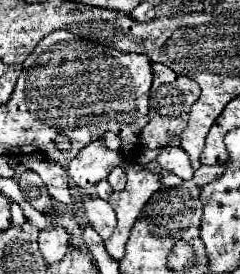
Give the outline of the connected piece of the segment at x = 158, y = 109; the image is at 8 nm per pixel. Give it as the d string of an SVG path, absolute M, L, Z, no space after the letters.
M152 63L152 89L150 89L150 111L148 111L148 125L142 129L140 133L140 141L142 145L146 145L148 149L156 149L156 147L168 147L168 145L178 145L180 143L180 133L184 131L186 123L188 123L188 113L192 103L198 99L200 95L200 87L184 75L176 75L172 69L160 65L160 63Z

